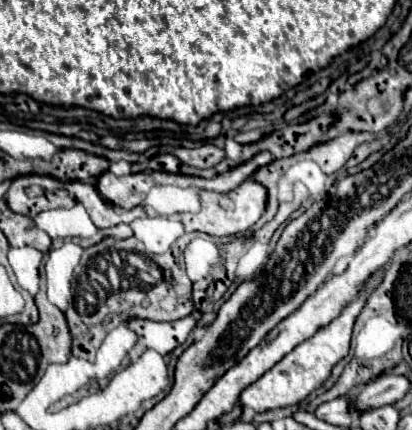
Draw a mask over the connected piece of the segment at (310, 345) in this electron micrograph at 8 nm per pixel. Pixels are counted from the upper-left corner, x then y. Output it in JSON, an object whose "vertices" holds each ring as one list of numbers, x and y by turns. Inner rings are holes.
{"vertices":[[381,267,379,271,375,271,359,289,357,299,353,299,347,307,343,307,343,311,339,313,339,317,335,317,329,325,321,327,313,337,305,339,303,343,299,343,293,351,289,351,279,363,275,363,263,377,259,377,255,383,251,383,239,397,239,403,243,407,251,407,257,413,263,411,271,411,271,409,279,409,279,407,289,407,289,405,299,405,301,401,305,401,315,389,319,389,331,375,331,369,349,353,349,341,351,341,351,331,353,331,353,323,357,319,357,315,361,313,367,297,371,295,371,291,381,283,385,275,385,269]]}

